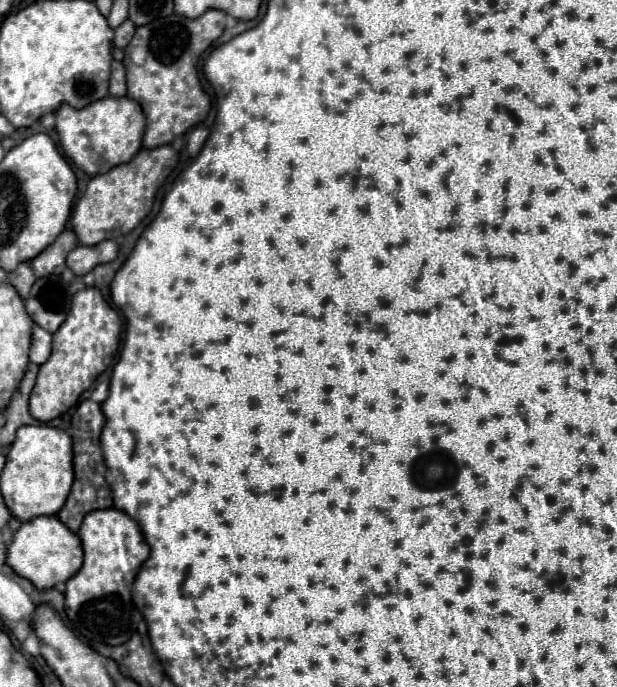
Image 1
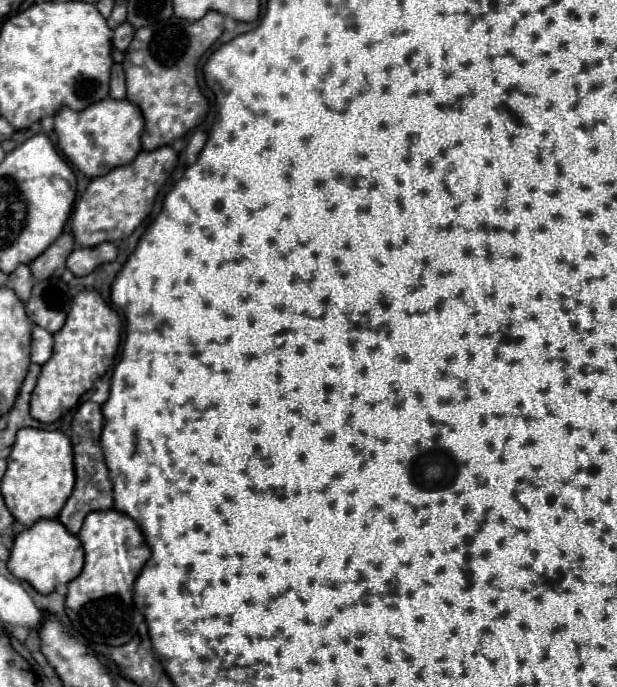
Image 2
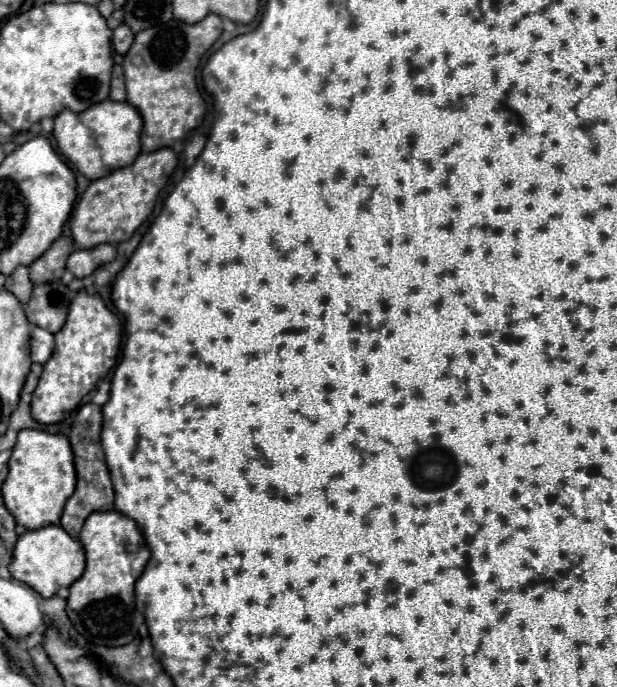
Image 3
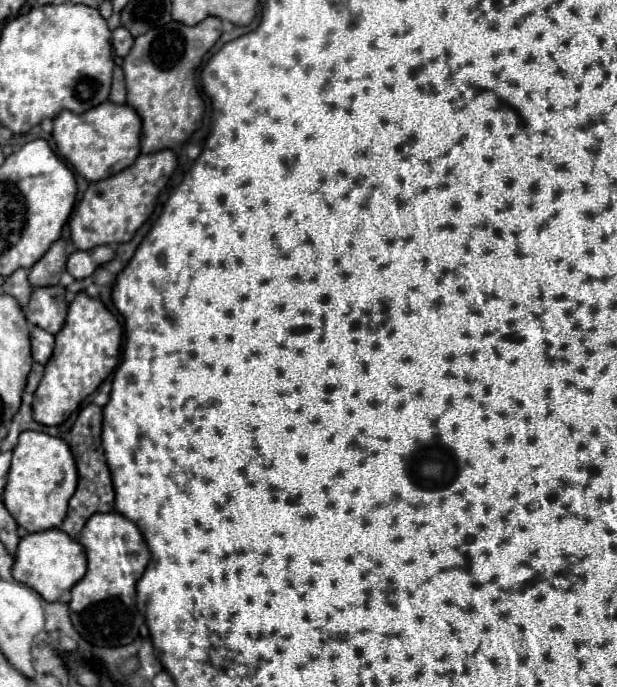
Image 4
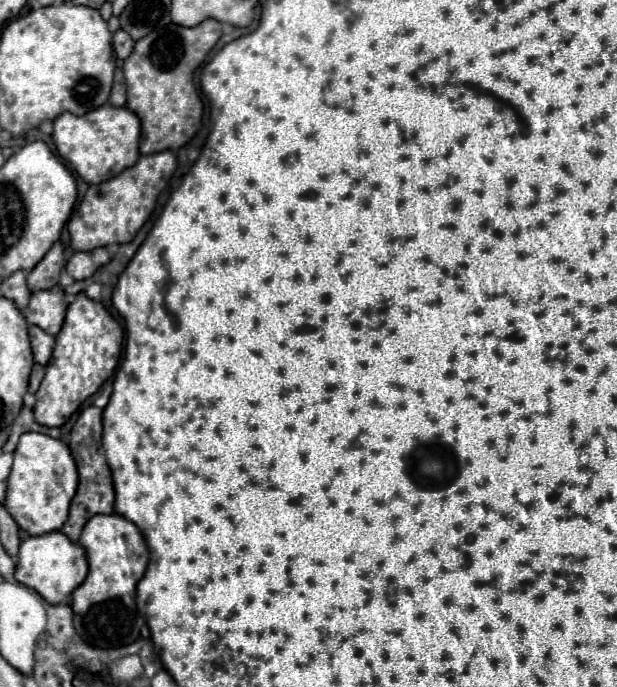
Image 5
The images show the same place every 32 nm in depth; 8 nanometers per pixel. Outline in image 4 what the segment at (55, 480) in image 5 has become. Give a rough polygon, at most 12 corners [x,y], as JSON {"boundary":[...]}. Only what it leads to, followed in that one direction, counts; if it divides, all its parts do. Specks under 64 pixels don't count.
{"boundary":[[22,432],[4,506],[28,532],[58,528],[78,472],[68,444]]}

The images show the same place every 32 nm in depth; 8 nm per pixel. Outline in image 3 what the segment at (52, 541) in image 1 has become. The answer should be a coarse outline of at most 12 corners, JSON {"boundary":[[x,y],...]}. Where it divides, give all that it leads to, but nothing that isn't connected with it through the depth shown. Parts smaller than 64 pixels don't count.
{"boundary":[[50,524],[18,538],[12,578],[44,598],[84,574],[82,544]]}

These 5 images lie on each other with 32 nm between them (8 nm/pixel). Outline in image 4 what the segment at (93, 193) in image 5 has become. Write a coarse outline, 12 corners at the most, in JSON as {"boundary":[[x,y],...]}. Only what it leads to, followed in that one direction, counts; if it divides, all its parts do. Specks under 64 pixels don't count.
{"boundary":[[140,154],[90,184],[70,216],[76,250],[130,242],[176,168]]}

